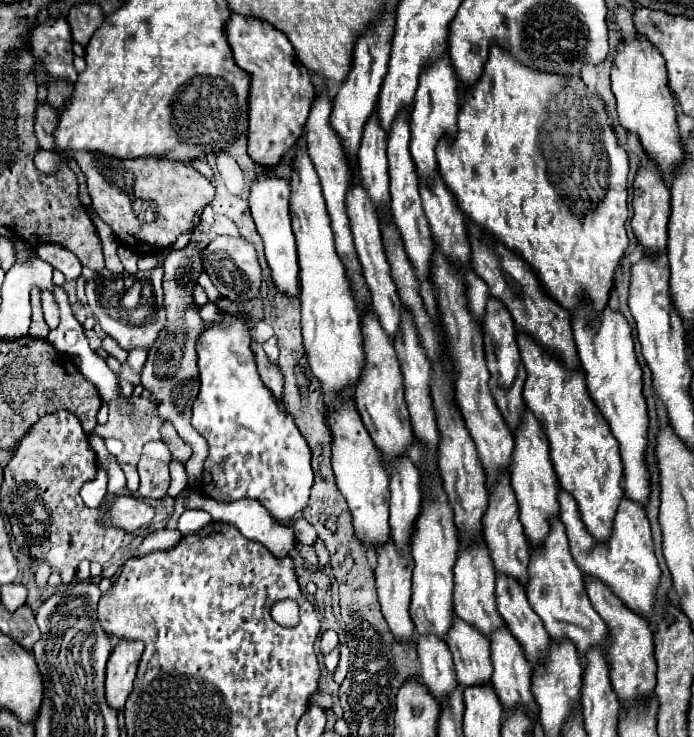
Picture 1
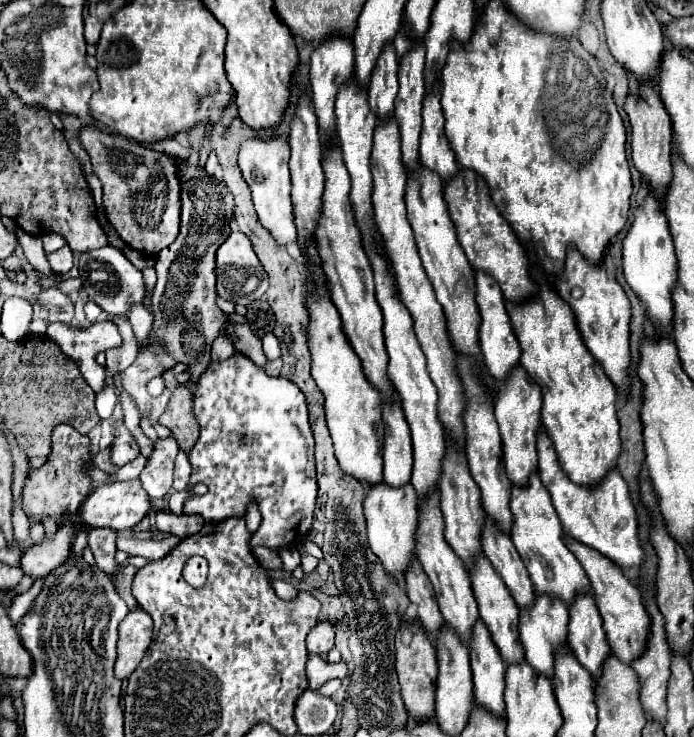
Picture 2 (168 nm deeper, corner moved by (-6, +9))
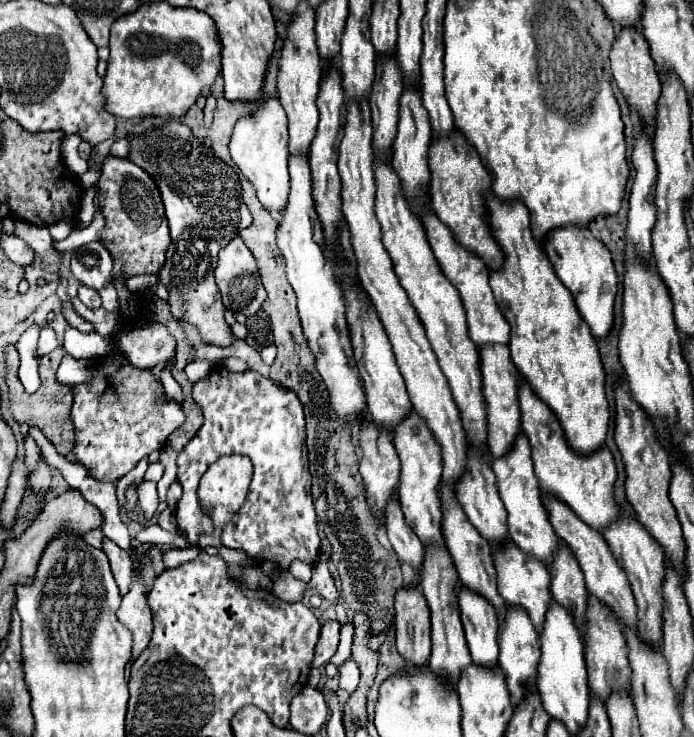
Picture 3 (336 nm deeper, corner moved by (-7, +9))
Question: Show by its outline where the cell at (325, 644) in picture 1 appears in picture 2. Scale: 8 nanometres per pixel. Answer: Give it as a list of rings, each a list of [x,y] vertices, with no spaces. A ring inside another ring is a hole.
[[[318,622],[308,634],[308,652],[328,654],[334,648],[334,626],[328,622]]]

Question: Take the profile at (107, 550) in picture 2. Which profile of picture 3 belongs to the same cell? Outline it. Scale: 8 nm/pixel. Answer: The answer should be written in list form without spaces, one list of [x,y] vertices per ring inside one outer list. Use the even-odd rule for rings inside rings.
[[[103,540],[103,552],[107,554],[109,562],[111,562],[111,570],[113,576],[117,580],[117,586],[121,590],[121,596],[127,594],[129,586],[131,586],[131,572],[133,572],[133,564],[131,564],[131,556],[127,550],[115,546],[111,540]]]

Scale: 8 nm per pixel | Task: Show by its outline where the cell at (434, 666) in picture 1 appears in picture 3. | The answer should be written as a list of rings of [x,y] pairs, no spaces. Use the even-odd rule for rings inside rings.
[[[397,498],[395,502],[387,504],[385,524],[387,524],[387,534],[389,534],[389,540],[393,544],[393,550],[399,562],[407,562],[419,570],[423,562],[423,544],[419,542],[419,538],[415,538],[415,532],[405,524]]]

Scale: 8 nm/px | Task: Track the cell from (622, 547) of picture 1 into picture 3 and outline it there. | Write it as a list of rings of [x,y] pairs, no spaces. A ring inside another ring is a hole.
[[[519,382],[519,410],[521,410],[521,430],[529,438],[531,458],[535,462],[535,474],[539,478],[539,486],[545,494],[551,494],[565,502],[583,522],[593,526],[595,530],[603,530],[617,516],[619,508],[613,500],[613,484],[617,478],[615,462],[607,446],[595,450],[593,454],[577,454],[563,436],[563,428],[553,414],[553,410],[533,394],[529,382]]]

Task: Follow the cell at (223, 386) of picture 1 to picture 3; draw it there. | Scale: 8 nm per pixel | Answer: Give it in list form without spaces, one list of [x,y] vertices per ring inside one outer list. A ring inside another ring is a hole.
[[[215,368],[207,380],[201,380],[193,384],[193,400],[203,408],[205,422],[197,430],[197,434],[189,440],[189,444],[179,452],[177,458],[177,480],[183,486],[183,496],[177,502],[175,518],[177,528],[183,532],[183,536],[197,544],[199,534],[207,528],[207,520],[203,512],[199,510],[197,502],[197,484],[203,476],[203,472],[225,454],[241,454],[251,458],[253,462],[253,480],[249,484],[249,494],[245,498],[245,504],[241,510],[233,516],[227,526],[223,526],[221,532],[221,544],[233,550],[245,552],[255,562],[273,562],[281,570],[287,570],[293,560],[301,560],[307,564],[313,564],[319,556],[321,548],[321,536],[317,530],[317,514],[311,498],[311,472],[307,466],[307,450],[305,450],[305,416],[303,406],[295,394],[289,390],[283,390],[273,380],[261,376],[255,370],[249,372],[231,372],[227,368]]]

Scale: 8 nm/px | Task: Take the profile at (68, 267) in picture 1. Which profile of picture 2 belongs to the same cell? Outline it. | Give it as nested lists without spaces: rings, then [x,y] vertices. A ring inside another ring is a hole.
[[[64,246],[64,248],[56,250],[54,254],[50,254],[48,262],[50,262],[50,266],[52,266],[54,272],[66,274],[72,268],[72,264],[74,264],[74,254],[72,254],[70,246]]]

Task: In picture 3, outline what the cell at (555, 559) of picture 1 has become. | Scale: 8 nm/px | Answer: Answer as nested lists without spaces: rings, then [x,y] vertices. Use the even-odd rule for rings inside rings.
[[[519,434],[519,438],[515,440],[515,450],[511,450],[511,454],[503,454],[503,458],[493,460],[493,470],[497,474],[499,496],[503,498],[503,504],[507,510],[507,524],[509,524],[511,540],[523,552],[529,552],[537,556],[541,562],[549,564],[555,550],[559,548],[559,538],[555,536],[555,530],[547,518],[547,510],[541,502],[541,490],[539,490],[539,482],[533,472],[531,448],[529,448],[525,434]]]

